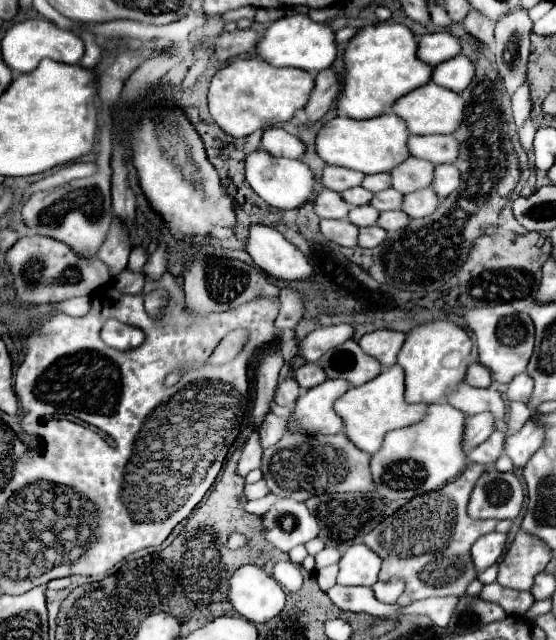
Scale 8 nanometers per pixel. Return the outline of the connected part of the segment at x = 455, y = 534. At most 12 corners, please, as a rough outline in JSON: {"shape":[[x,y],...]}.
{"shape":[[468,464],[364,536],[400,606],[464,596],[470,546],[498,520],[472,520]]}

